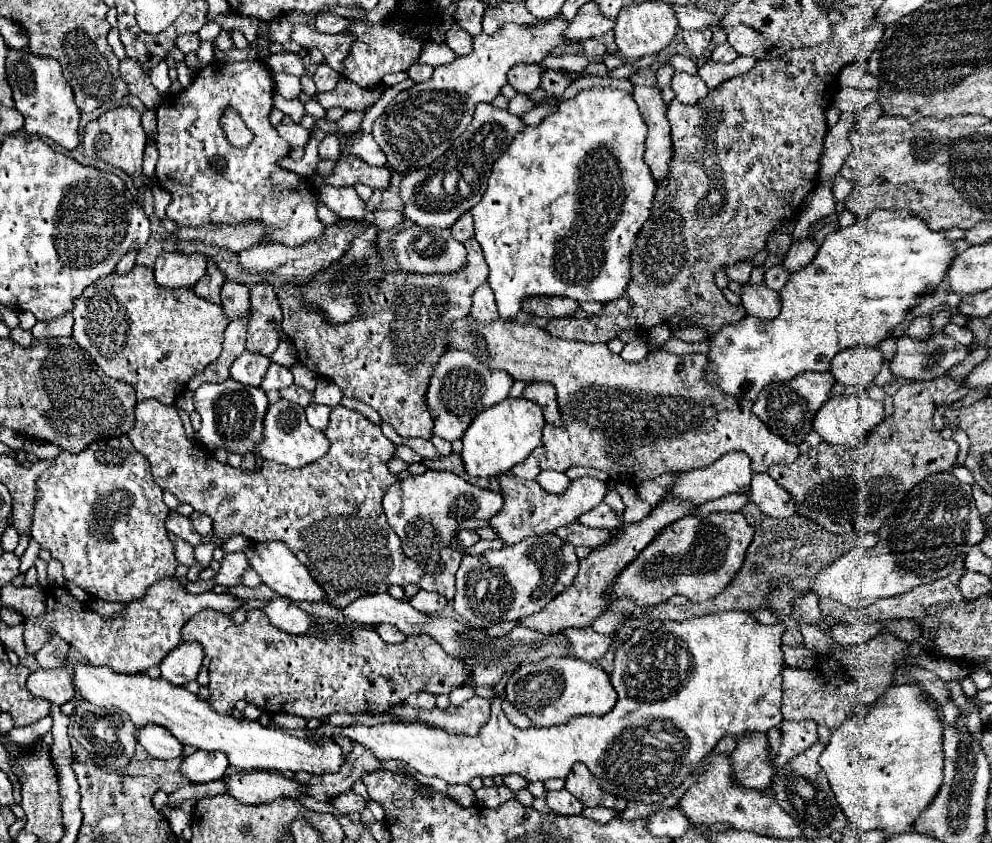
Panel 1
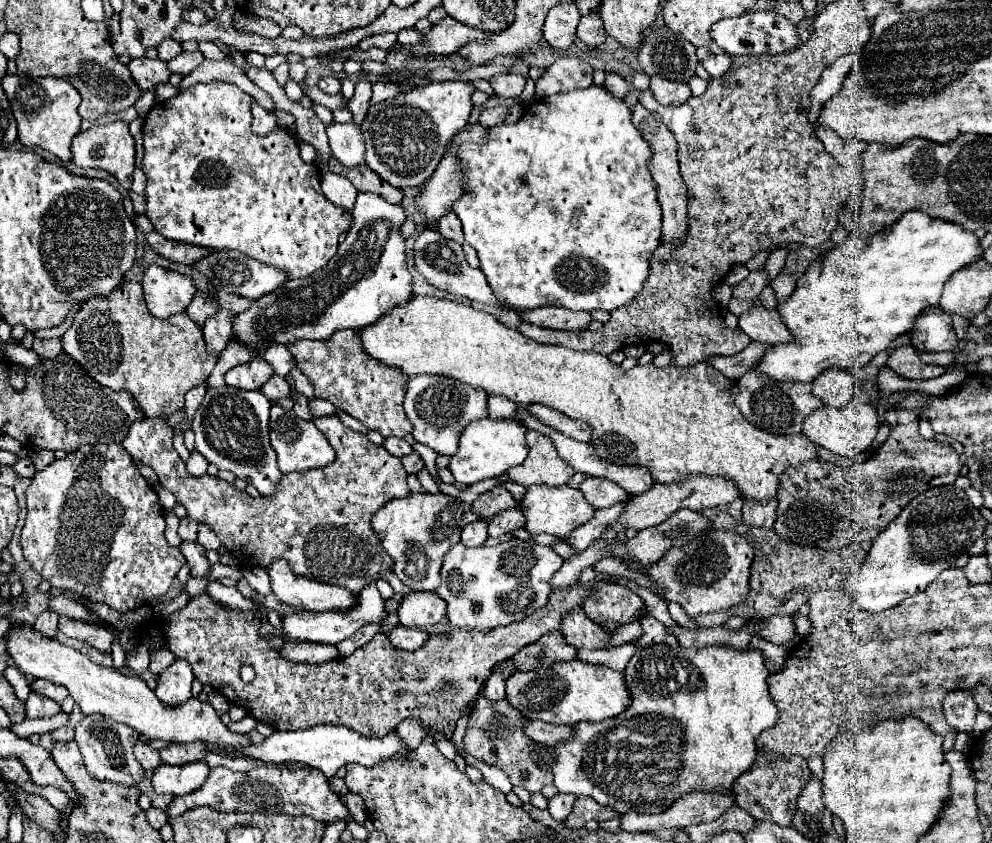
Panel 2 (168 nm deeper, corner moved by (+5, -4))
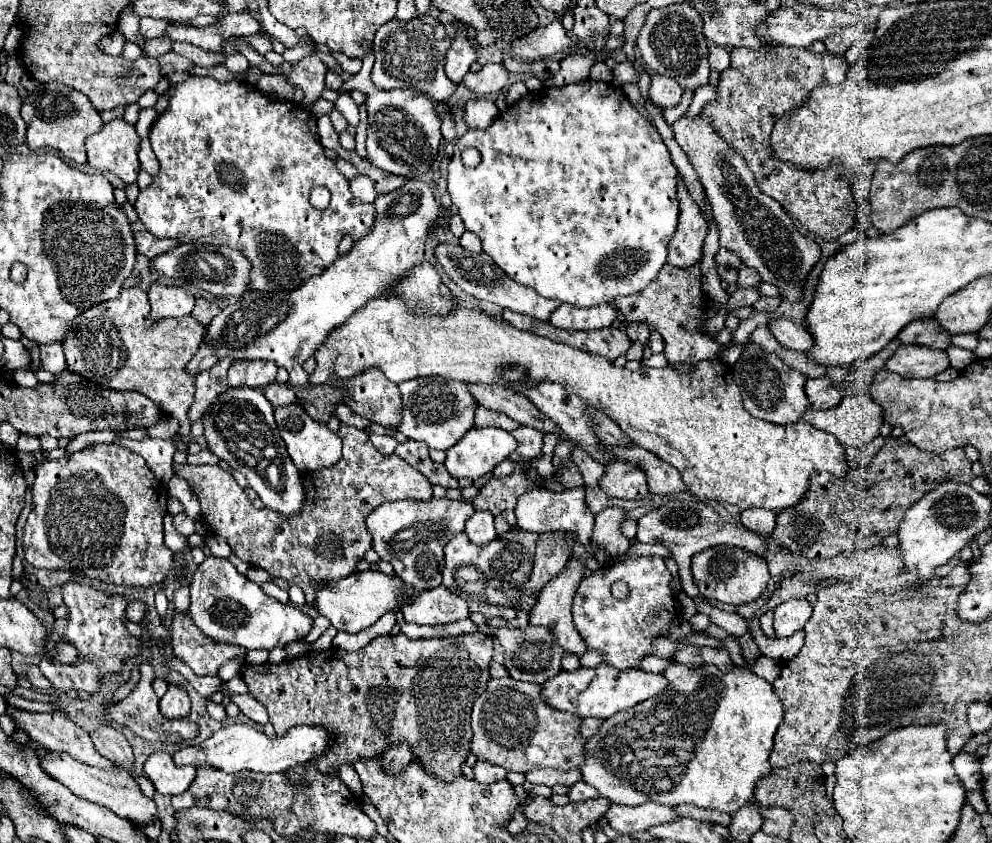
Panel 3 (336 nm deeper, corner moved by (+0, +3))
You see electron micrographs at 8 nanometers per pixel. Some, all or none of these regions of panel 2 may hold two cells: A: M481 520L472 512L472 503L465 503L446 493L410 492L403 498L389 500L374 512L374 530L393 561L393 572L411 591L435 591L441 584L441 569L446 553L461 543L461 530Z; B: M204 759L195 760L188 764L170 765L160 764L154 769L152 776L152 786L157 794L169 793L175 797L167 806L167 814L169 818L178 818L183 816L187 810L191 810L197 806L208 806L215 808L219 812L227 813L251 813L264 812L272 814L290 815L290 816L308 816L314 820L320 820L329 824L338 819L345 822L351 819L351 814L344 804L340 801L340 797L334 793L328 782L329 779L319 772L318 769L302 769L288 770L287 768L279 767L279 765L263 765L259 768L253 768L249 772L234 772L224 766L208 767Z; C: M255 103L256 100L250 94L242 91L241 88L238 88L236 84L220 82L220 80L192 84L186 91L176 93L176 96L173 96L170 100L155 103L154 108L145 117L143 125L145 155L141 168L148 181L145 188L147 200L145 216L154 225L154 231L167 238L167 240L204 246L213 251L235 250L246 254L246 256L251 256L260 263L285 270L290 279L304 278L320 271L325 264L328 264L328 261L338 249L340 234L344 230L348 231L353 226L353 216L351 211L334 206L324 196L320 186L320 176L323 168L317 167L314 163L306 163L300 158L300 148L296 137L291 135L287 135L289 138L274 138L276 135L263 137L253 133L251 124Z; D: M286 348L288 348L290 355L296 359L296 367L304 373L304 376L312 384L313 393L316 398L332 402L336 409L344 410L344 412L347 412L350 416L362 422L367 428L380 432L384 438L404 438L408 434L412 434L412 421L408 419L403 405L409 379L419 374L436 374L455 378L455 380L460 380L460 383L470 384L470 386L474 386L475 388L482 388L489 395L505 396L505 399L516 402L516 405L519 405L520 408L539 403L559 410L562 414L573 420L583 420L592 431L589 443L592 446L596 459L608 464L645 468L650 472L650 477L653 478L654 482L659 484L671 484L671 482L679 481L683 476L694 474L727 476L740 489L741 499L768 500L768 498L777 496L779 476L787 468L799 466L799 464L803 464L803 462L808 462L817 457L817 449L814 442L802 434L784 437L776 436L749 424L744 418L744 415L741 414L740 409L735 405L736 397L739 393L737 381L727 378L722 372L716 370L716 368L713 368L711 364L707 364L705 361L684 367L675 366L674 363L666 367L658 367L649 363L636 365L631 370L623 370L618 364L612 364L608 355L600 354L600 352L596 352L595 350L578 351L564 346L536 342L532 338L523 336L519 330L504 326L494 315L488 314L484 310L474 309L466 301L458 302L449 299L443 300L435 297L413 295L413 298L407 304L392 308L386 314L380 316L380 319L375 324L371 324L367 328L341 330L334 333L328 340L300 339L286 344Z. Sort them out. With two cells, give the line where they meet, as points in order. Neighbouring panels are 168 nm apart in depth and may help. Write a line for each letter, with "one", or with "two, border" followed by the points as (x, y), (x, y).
A: one
B: two, border (210, 768), (207, 778), (199, 787), (189, 793), (175, 797)
C: one
D: two, border (361, 329), (361, 345), (377, 359), (389, 365), (397, 366), (409, 378)

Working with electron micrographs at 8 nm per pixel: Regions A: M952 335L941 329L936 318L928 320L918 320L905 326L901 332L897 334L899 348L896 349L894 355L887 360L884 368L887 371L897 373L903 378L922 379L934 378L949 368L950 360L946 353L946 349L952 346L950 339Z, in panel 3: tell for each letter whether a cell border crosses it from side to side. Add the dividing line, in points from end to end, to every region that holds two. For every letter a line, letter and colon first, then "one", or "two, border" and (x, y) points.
A: two, border (900, 344), (919, 344), (945, 350)

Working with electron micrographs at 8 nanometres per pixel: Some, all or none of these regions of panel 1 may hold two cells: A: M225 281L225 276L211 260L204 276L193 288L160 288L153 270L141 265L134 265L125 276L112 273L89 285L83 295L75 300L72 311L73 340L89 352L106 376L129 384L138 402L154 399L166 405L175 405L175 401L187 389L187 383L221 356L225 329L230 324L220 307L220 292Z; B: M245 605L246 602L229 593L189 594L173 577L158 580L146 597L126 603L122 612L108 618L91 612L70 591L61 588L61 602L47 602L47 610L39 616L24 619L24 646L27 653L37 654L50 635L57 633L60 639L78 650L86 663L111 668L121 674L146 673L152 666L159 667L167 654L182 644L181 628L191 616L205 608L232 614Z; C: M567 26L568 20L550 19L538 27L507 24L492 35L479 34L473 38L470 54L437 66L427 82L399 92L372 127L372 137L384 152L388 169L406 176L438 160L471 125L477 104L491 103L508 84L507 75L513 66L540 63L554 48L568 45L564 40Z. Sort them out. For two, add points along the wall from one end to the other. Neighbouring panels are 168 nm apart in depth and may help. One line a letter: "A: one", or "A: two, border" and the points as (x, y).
A: two, border (192, 288), (202, 299), (219, 305)
B: one
C: one

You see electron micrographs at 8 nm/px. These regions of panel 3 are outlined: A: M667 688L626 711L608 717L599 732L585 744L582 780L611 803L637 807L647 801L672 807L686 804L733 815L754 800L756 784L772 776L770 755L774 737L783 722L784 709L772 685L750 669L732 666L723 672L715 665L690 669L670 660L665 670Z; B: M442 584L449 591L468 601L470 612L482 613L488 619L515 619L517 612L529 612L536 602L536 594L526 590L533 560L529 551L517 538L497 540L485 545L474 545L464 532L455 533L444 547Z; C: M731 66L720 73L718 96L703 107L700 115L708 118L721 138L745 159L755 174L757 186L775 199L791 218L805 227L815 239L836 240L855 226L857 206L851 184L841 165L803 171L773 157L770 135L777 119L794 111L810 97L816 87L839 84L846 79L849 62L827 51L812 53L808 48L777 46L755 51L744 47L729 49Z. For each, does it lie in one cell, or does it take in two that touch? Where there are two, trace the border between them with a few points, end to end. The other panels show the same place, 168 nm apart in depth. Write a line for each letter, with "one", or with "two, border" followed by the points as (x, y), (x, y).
A: one
B: one
C: one

